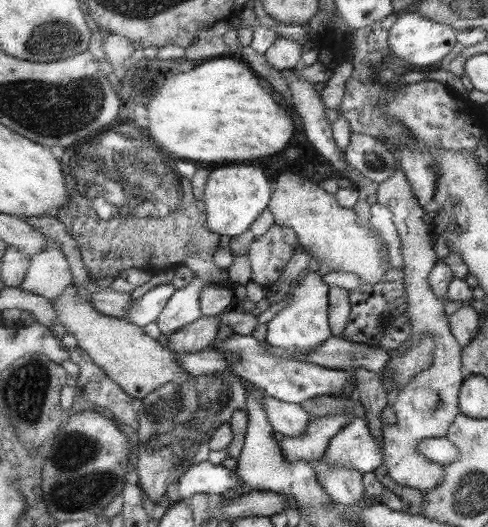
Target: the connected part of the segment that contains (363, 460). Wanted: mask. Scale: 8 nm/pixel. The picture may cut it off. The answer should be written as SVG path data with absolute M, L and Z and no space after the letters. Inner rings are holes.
M362 416L352 417L350 422L330 439L329 447L321 458L337 468L351 468L364 474L373 472L382 464L382 446L369 435Z

